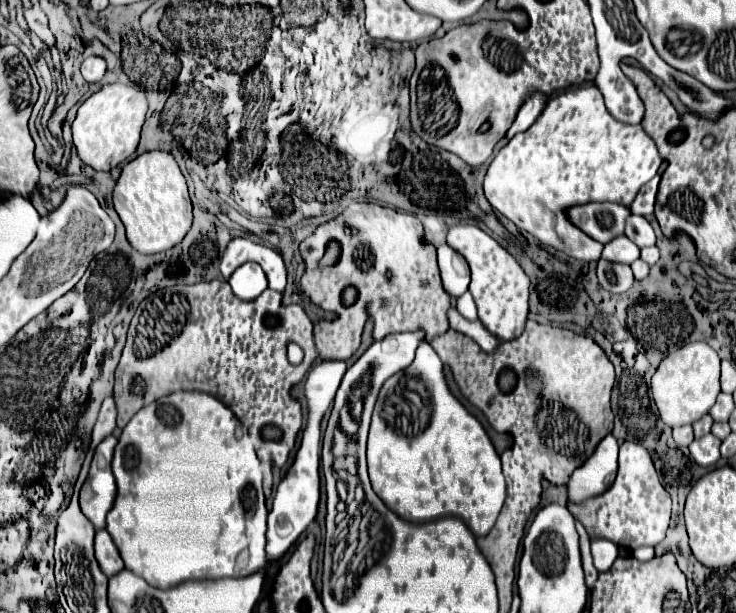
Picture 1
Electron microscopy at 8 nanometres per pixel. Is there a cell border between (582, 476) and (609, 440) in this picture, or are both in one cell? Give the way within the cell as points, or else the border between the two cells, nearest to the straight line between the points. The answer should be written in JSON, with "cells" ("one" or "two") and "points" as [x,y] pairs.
{"cells":"one","points":[[603,462]]}

